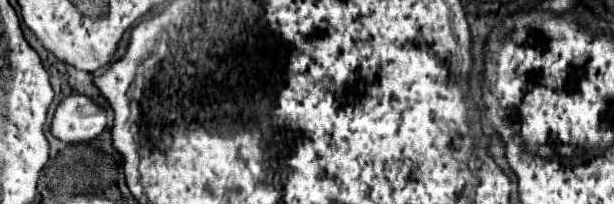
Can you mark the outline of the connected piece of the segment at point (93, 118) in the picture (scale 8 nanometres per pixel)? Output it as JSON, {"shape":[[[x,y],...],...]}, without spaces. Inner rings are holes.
{"shape":[[[67,96],[53,118],[53,136],[65,142],[83,142],[97,138],[107,126],[107,112],[103,106],[87,96]]]}

